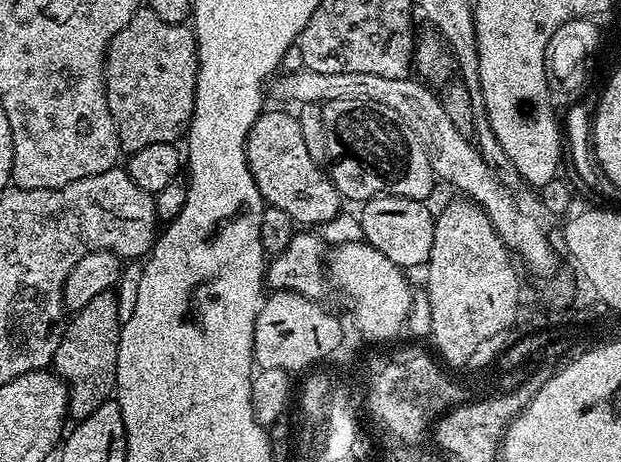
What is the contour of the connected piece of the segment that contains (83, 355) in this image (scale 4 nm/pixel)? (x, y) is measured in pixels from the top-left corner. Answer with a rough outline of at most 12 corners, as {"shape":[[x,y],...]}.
{"shape":[[95,295],[61,330],[52,368],[69,417],[87,419],[117,388],[123,318]]}

